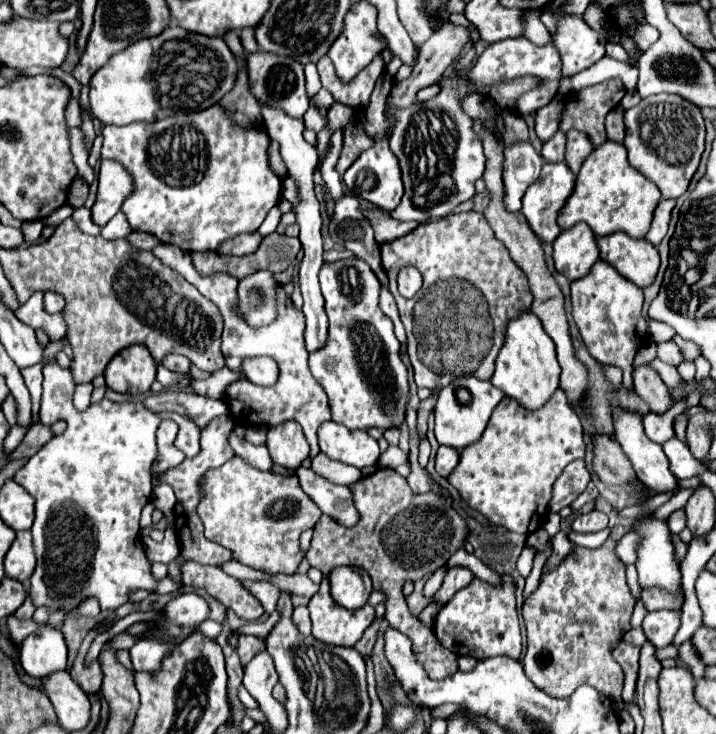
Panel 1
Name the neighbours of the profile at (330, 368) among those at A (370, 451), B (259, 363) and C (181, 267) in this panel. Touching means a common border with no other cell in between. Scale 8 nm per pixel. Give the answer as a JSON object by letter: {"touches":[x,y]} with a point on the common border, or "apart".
{"A":{"touches":[347,426]},"B":"apart","C":{"touches":[319,385]}}

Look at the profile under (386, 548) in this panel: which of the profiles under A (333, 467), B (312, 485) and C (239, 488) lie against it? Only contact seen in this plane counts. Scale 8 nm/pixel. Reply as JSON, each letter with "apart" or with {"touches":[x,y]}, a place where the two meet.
{"A":{"touches":[356,481]},"B":{"touches":[355,507]},"C":{"touches":[317,520]}}

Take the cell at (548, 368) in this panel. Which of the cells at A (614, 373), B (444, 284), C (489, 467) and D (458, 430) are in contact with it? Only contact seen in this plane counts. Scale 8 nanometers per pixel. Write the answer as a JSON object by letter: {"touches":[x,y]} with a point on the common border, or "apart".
{"A":"apart","B":{"touches":[503,340]},"C":{"touches":[528,407]},"D":{"touches":[497,387]}}

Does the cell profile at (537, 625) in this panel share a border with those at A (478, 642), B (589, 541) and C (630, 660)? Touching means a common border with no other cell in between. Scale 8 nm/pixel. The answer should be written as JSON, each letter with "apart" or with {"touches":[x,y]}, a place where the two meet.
{"A":{"touches":[523,642]},"B":{"touches":[596,547]},"C":{"touches":[621,669]}}

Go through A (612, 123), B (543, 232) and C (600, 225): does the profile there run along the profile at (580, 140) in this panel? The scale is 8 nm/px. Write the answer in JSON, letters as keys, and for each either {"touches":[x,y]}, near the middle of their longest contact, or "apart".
{"A":"apart","B":{"touches":[569,168]},"C":{"touches":[584,159]}}

